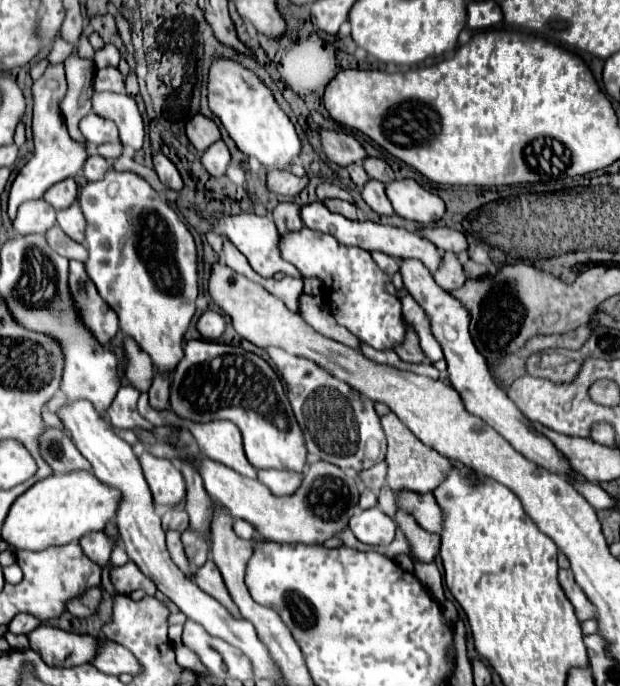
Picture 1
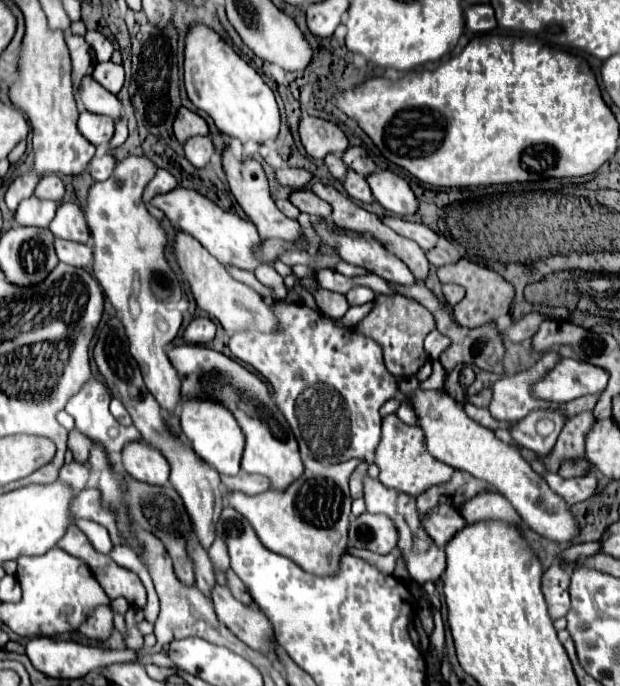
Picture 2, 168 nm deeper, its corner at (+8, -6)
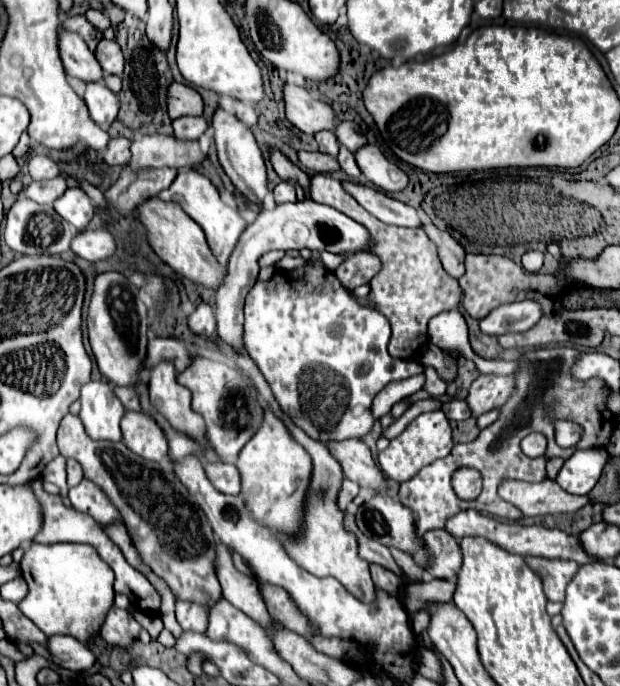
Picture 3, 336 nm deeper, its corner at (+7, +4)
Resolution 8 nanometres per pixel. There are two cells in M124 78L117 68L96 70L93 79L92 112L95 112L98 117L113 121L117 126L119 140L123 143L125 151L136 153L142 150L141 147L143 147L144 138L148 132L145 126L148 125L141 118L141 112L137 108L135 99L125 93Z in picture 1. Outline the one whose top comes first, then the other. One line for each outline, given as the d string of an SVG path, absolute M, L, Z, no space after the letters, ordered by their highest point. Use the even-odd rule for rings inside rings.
M117 68L96 70L96 75L93 79L93 90L96 93L104 91L125 93L124 78Z
M94 92L92 112L115 123L125 151L136 153L142 150L148 132L145 126L148 125L141 118L135 99L126 93Z

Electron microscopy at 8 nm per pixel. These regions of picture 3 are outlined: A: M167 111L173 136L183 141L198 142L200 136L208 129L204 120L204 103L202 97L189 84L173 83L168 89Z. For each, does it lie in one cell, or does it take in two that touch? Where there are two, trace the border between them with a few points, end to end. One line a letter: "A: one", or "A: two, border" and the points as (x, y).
A: two, border (202, 116), (186, 115), (169, 121)

